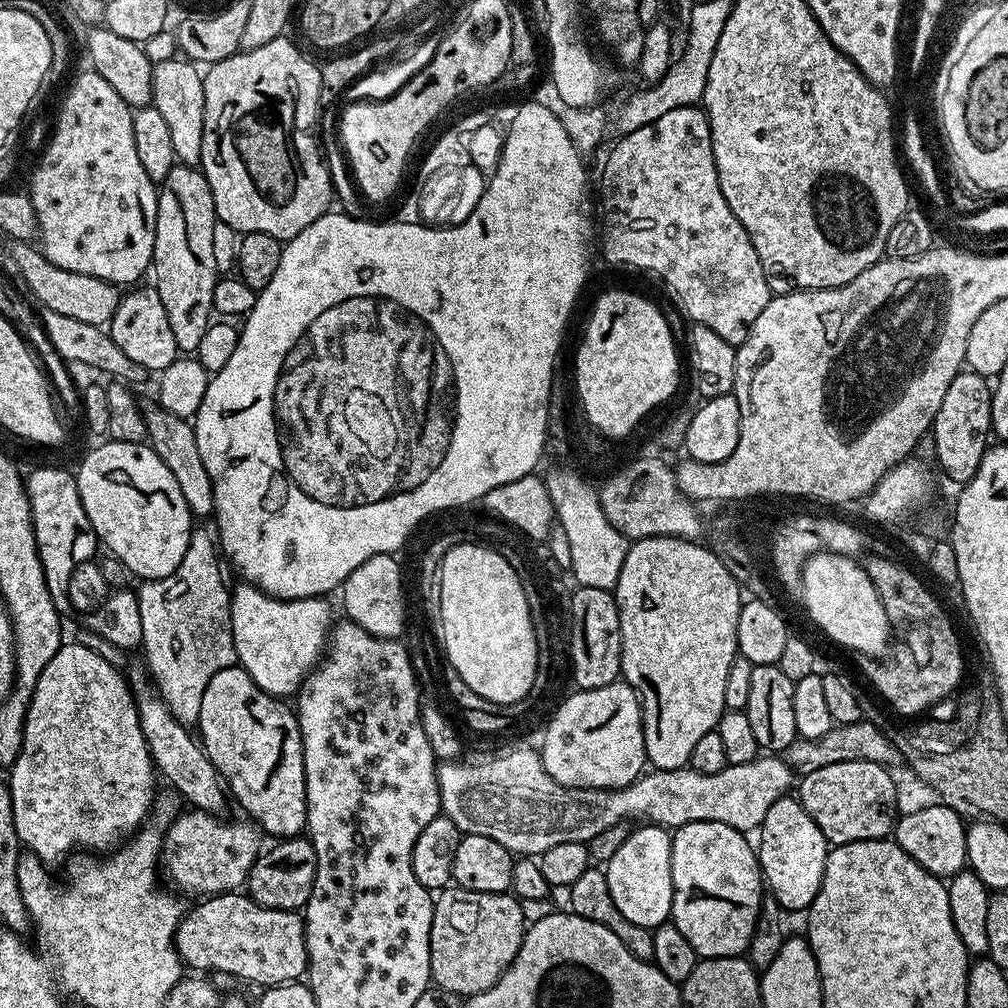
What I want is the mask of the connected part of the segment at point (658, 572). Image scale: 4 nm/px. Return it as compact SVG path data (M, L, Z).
M651 536L645 540L629 543L626 562L622 562L622 574L614 589L616 605L620 611L620 676L623 683L631 686L640 698L640 713L644 719L644 755L647 763L656 770L678 770L687 765L694 745L705 734L716 731L721 716L726 709L726 674L730 674L730 662L738 655L738 614L742 603L742 591L734 577L726 570L721 557L710 549L703 548L703 543L694 540L679 540L676 536Z

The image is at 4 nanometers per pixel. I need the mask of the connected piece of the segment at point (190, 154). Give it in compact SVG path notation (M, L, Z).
M187 58L153 63L151 107L156 108L166 121L177 161L189 166L199 165L204 129L204 77L201 69Z

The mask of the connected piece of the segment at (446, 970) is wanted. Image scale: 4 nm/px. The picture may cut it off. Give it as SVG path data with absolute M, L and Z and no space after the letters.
M449 886L435 897L432 906L430 926L430 970L432 984L440 992L452 992L455 996L467 998L482 990L490 990L504 971L514 962L524 941L526 921L517 897L508 892L475 892Z

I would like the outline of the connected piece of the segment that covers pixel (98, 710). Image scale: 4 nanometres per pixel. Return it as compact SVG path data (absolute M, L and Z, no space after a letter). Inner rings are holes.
M61 643L54 658L50 658L50 662L46 662L46 670L42 670L42 674L34 686L32 701L28 704L28 712L24 716L24 733L22 734L20 753L7 776L6 783L14 806L14 830L18 830L21 845L31 855L43 860L45 865L52 866L55 860L62 859L64 855L67 857L77 850L87 850L92 854L104 854L109 850L121 847L149 819L154 808L152 799L156 796L156 780L158 781L158 773L152 763L148 743L142 734L136 699L132 697L132 689L128 687L127 679L122 672L119 672L106 657L99 656L94 649L87 648L84 644Z

